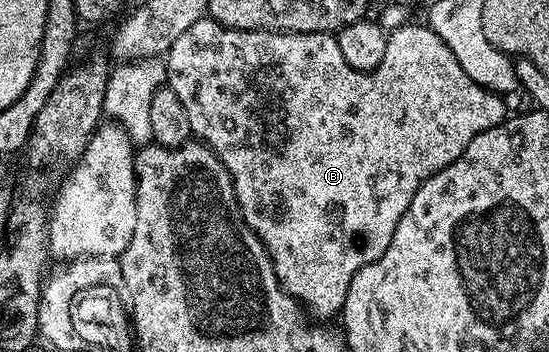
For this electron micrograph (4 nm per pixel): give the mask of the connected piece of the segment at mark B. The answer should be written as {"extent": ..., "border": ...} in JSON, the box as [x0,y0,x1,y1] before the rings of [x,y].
{"extent":[231,23,509,314],"border":[[[406,23],[399,29],[390,30],[387,33],[385,59],[381,59],[378,67],[369,73],[357,71],[345,63],[338,36],[315,33],[315,41],[311,41],[311,45],[315,45],[315,49],[311,49],[311,53],[315,53],[315,57],[311,57],[311,73],[323,81],[323,93],[315,93],[315,97],[295,97],[295,101],[279,101],[279,105],[275,105],[275,113],[267,113],[267,109],[263,109],[263,117],[255,117],[255,121],[251,121],[251,125],[259,125],[259,141],[251,141],[251,149],[247,149],[247,157],[251,157],[251,173],[231,173],[231,181],[235,184],[235,194],[245,223],[259,236],[259,241],[267,249],[280,285],[308,310],[338,314],[347,298],[349,283],[353,283],[353,275],[357,275],[361,267],[381,259],[389,243],[393,243],[393,231],[397,231],[401,215],[405,215],[409,203],[413,203],[413,195],[417,195],[421,186],[437,171],[456,161],[474,137],[500,125],[509,110],[503,106],[504,98],[500,94],[484,89],[469,79],[465,71],[461,71],[461,63],[457,63],[453,51],[449,51],[442,39],[423,23]]]}

